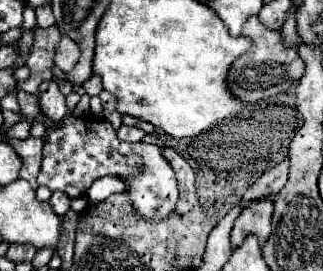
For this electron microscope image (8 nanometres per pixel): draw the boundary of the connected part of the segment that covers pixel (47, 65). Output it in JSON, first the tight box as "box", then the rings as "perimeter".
{"box":[18,27,60,95],"perimeter":[[[48,27],[48,29],[40,29],[34,35],[34,45],[32,45],[32,53],[26,61],[26,65],[30,67],[30,77],[22,83],[18,83],[20,91],[38,95],[38,87],[42,81],[52,79],[52,67],[54,67],[54,49],[56,43],[60,39],[60,31],[56,27]]]}

